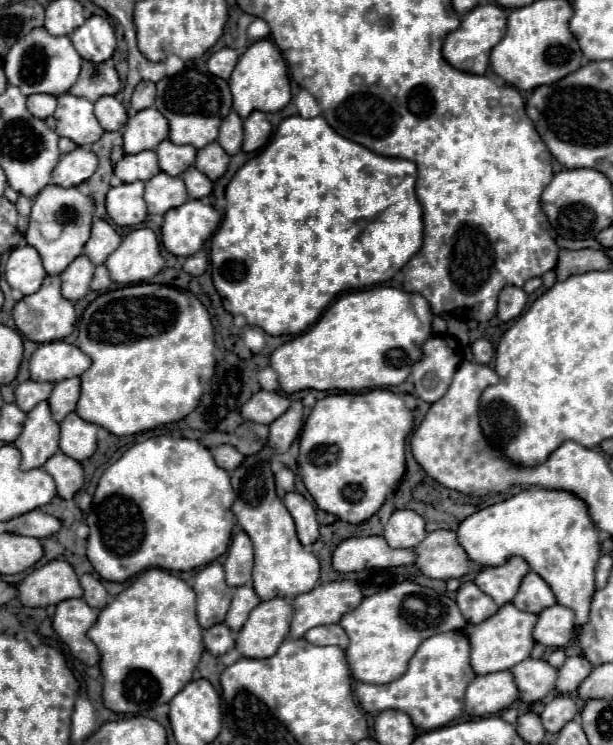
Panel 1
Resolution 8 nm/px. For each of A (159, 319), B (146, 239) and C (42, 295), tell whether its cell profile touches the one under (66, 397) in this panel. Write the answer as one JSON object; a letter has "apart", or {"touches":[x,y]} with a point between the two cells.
{"A":{"touches":[79,393]},"B":"apart","C":"apart"}

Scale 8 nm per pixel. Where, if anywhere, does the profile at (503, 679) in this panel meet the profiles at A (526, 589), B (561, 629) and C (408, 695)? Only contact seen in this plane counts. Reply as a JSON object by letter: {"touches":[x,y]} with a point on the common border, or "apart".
{"A":"apart","B":"apart","C":{"touches":[464,694]}}

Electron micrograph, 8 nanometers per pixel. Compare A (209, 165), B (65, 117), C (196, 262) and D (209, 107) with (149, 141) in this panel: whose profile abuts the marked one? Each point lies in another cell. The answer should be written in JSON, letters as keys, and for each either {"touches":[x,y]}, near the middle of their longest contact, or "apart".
{"A":"apart","B":"apart","C":"apart","D":{"touches":[164,117]}}

